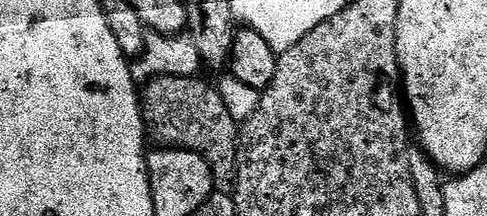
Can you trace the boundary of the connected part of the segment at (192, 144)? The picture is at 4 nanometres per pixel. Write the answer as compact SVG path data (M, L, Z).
M163 75L152 78L144 83L140 91L141 115L145 121L145 133L150 143L161 148L172 148L175 150L190 150L203 160L211 168L213 177L213 189L216 193L232 195L233 189L237 187L237 160L239 157L239 124L227 112L227 105L223 102L218 87L211 84L208 86L201 76L184 78L183 76Z

